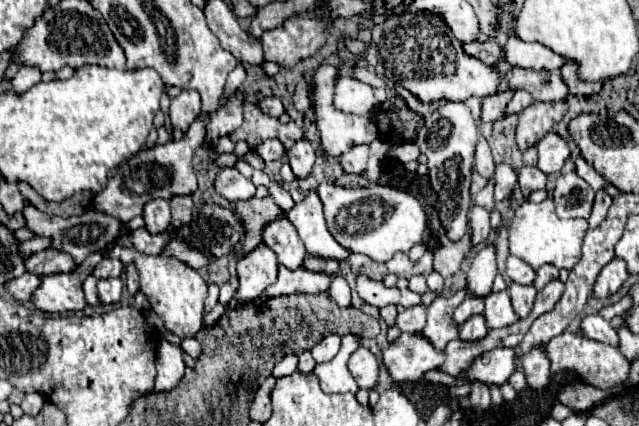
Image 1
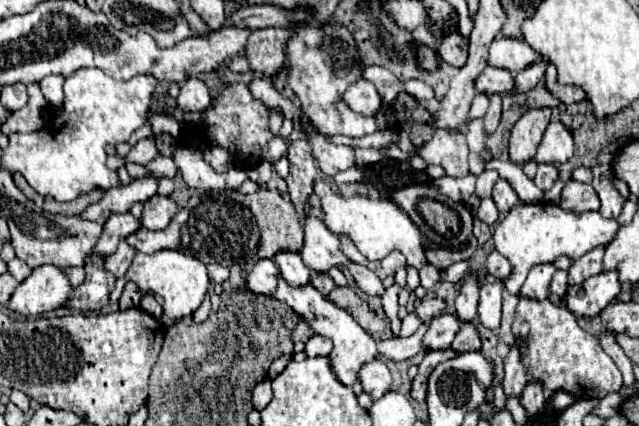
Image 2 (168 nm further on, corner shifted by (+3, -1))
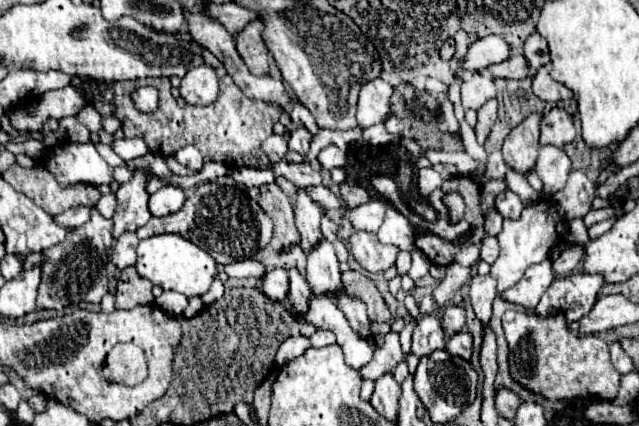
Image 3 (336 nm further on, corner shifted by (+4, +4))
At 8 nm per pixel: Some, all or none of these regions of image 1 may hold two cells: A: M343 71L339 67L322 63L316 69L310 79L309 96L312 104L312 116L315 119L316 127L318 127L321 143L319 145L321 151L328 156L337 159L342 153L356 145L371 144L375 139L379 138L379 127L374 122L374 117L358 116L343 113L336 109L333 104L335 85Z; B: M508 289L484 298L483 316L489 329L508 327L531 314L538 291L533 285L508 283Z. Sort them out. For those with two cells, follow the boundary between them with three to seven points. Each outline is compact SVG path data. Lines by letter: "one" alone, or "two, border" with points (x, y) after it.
A: one
B: two, border (508, 289), (513, 312), (519, 318)

